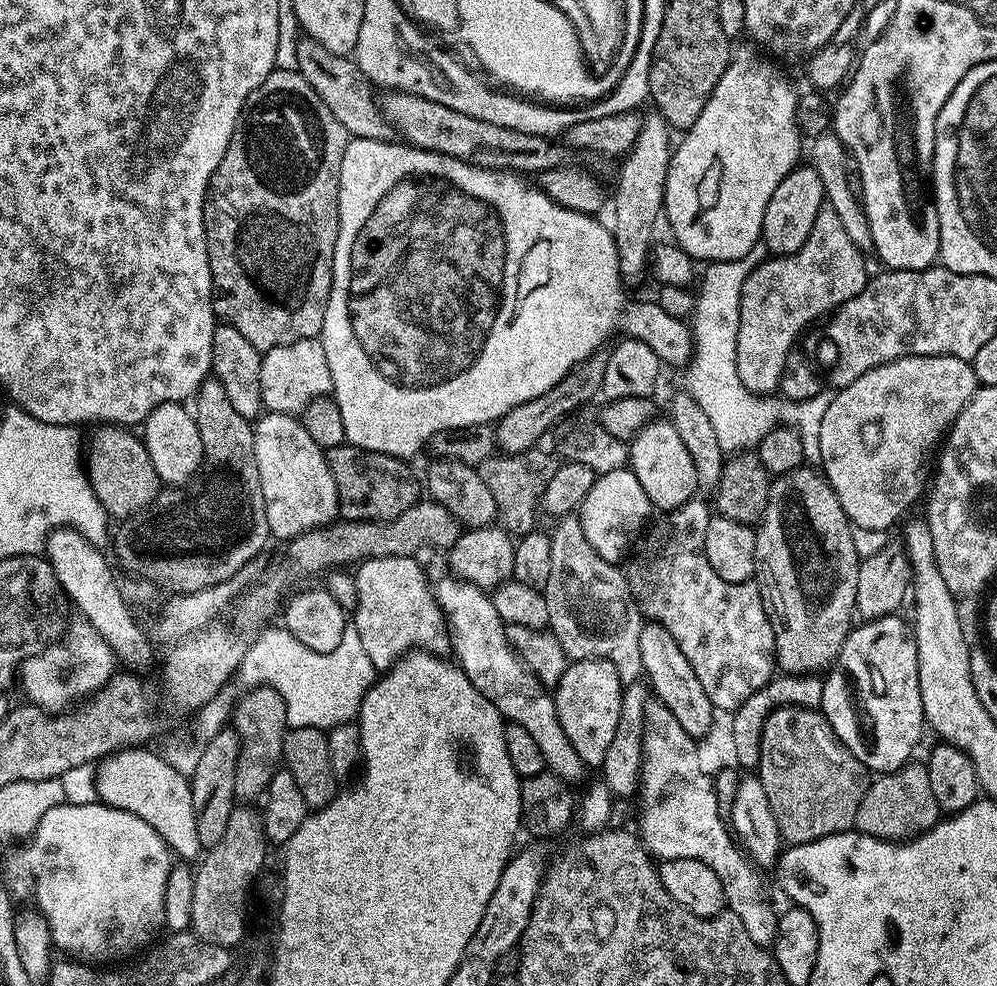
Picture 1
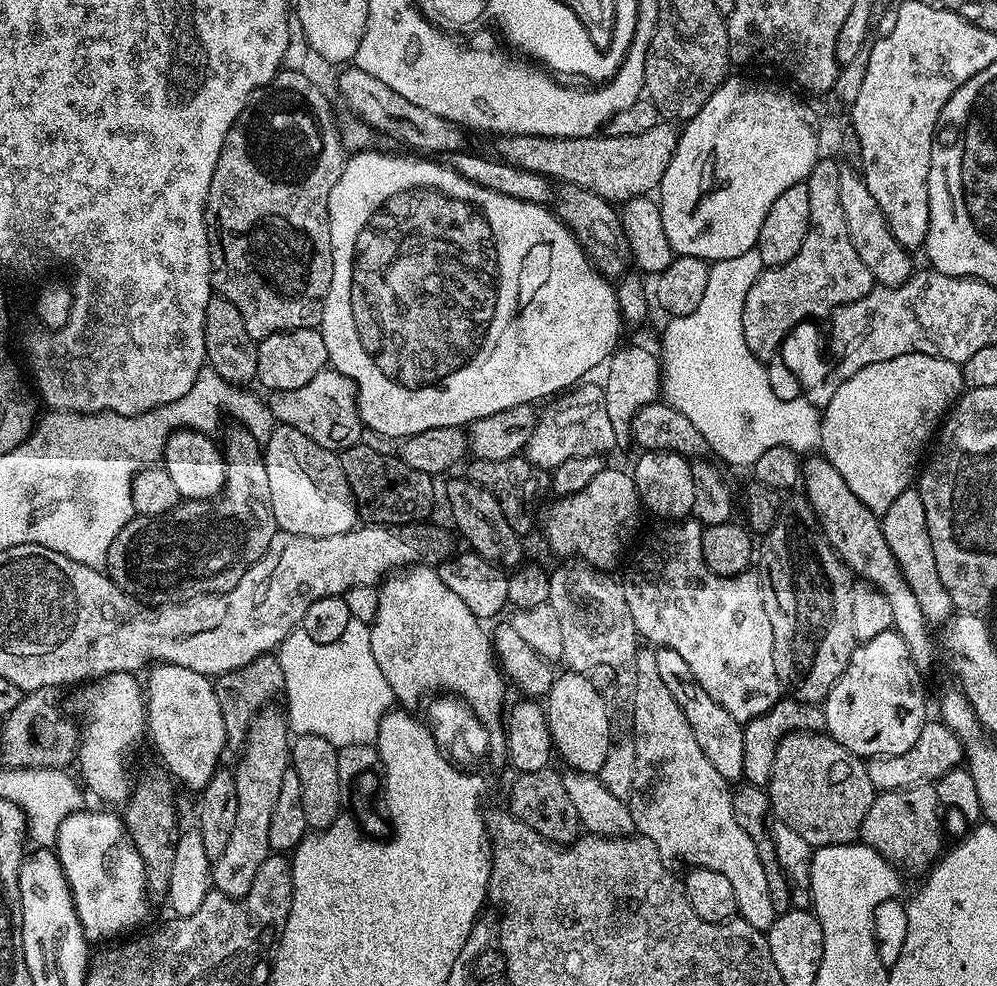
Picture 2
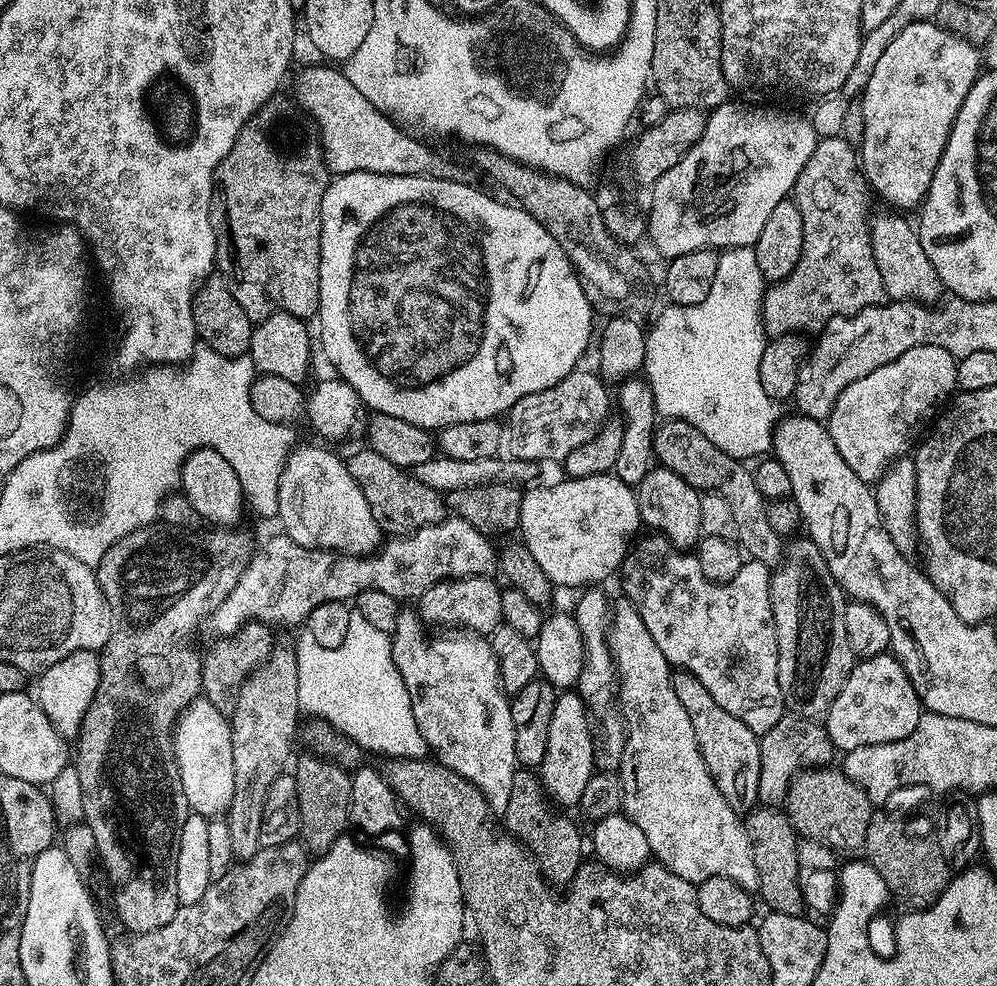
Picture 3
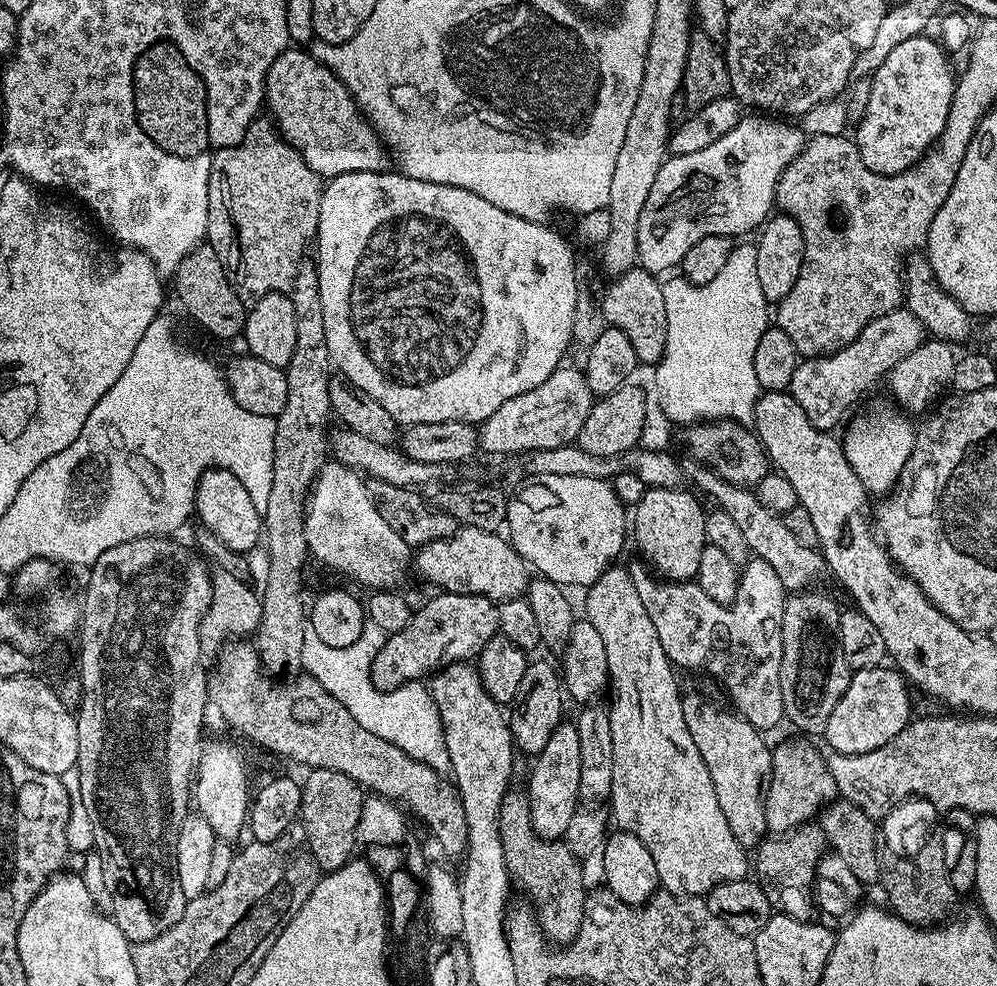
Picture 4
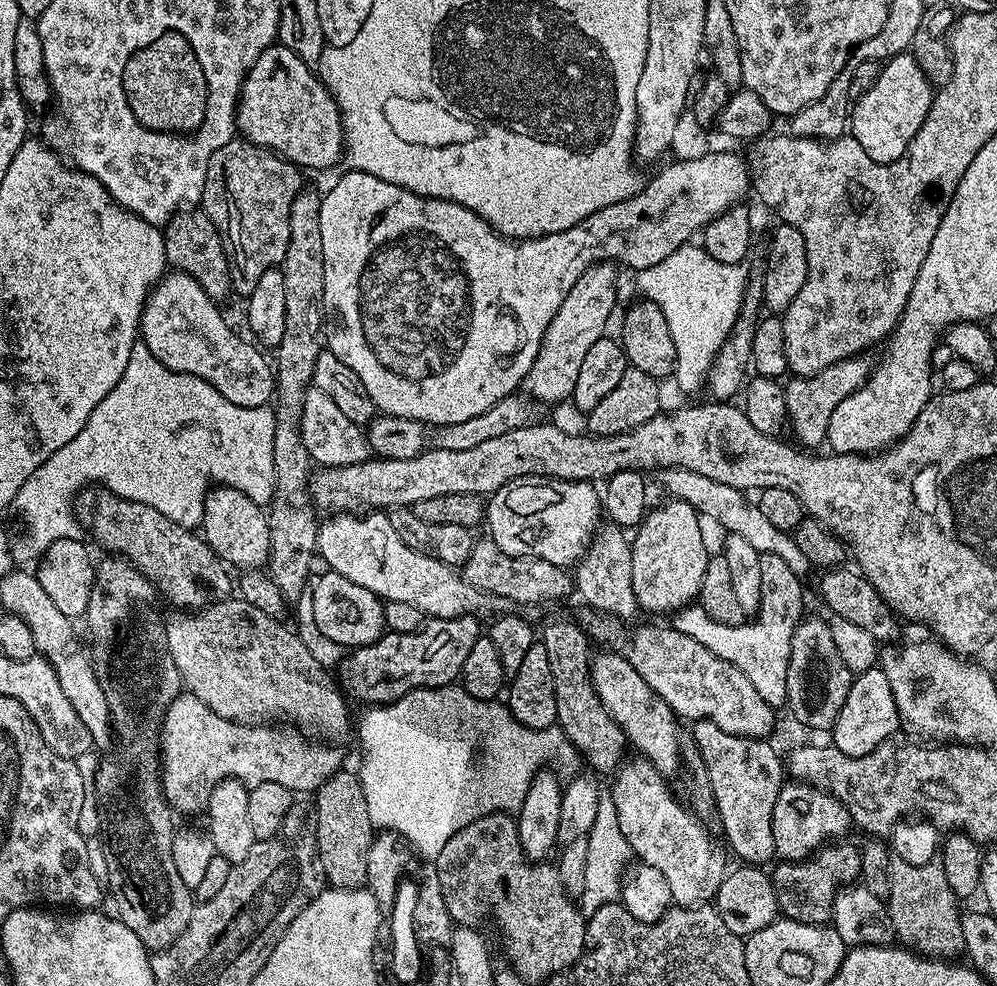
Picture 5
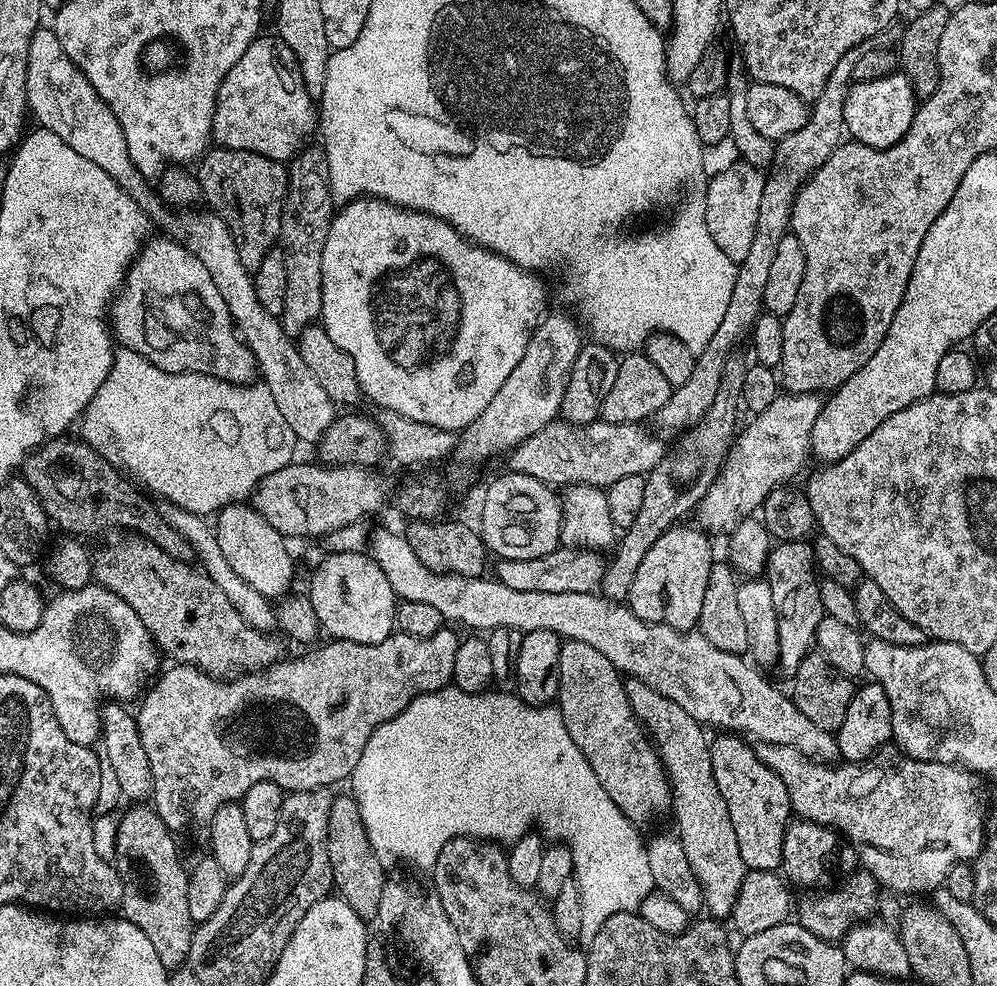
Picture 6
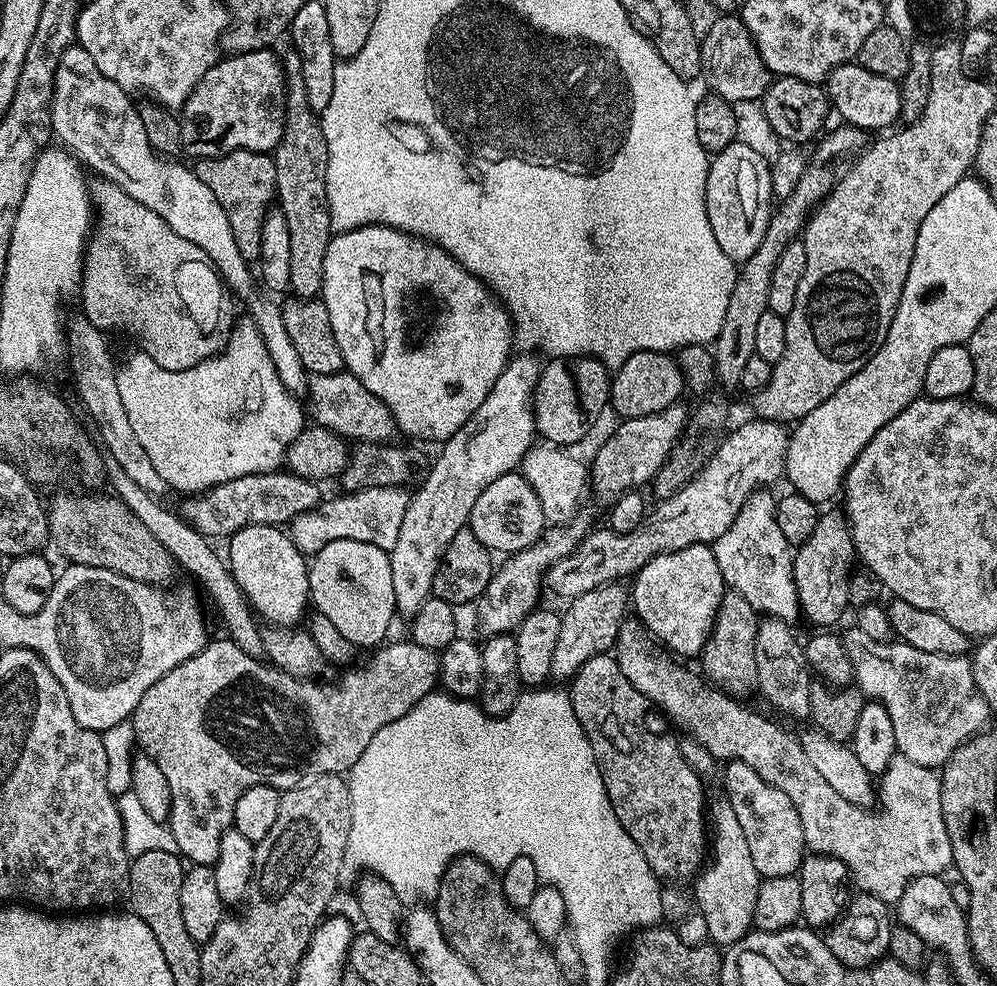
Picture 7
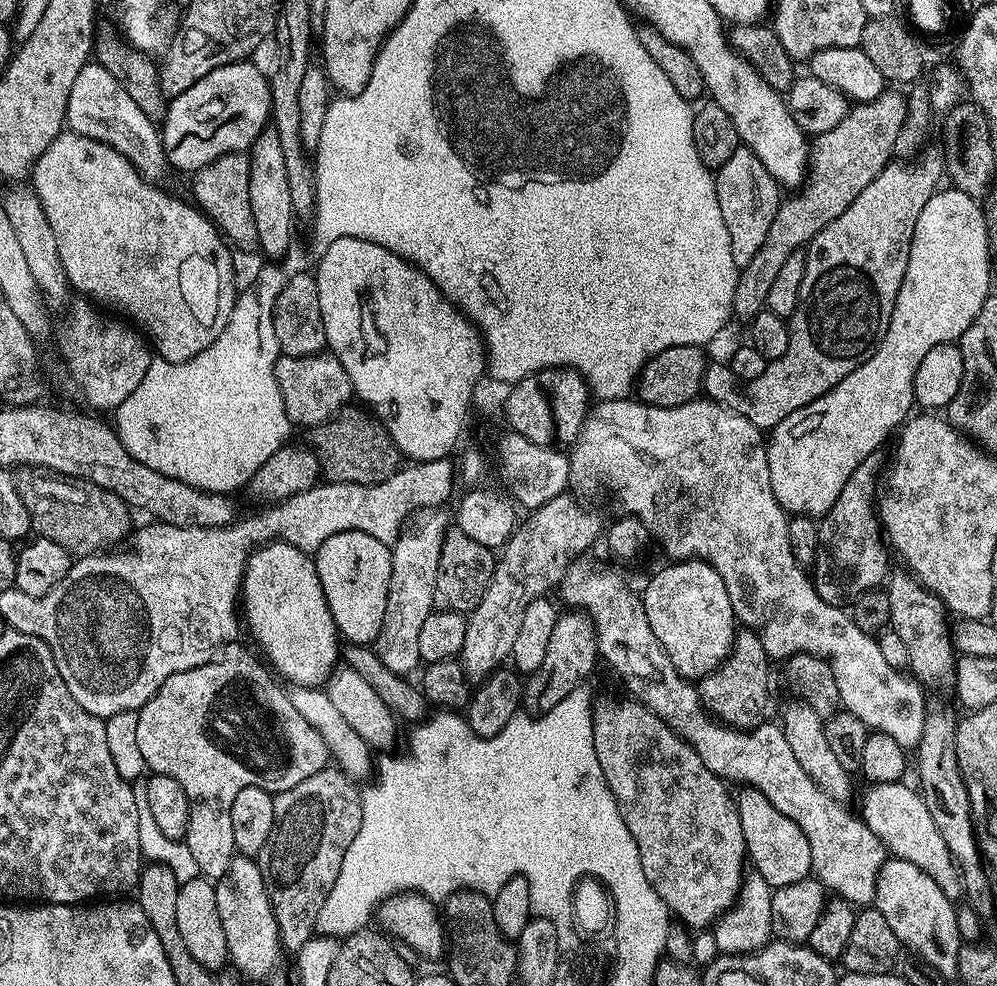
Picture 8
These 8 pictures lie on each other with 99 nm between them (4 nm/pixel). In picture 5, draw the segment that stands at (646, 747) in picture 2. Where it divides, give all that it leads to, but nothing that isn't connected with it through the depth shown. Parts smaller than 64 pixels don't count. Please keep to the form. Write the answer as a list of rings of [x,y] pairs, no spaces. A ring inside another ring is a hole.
[[[608,522],[592,537],[591,544],[574,568],[574,592],[588,603],[585,605],[591,611],[605,612],[618,620],[631,621],[631,616],[638,612],[638,605],[634,598],[632,546],[625,529]],[[628,758],[621,763],[614,776],[616,781],[610,789],[618,824],[622,826],[622,834],[626,834],[626,842],[632,848],[633,857],[639,863],[662,870],[670,886],[673,905],[694,908],[715,901],[718,886],[722,886],[730,871],[725,849],[720,849],[712,841],[711,834],[700,821],[703,819],[681,797],[680,801],[672,793],[668,785],[671,783],[666,777],[650,761],[635,759]]]

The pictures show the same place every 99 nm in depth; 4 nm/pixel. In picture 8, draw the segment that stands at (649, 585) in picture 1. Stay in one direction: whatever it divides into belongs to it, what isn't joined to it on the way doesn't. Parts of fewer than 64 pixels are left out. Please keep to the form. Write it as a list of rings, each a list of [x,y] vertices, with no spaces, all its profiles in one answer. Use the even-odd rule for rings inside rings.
[[[879,455],[866,458],[862,462],[862,466],[858,466],[858,470],[854,470],[854,474],[850,474],[850,482],[846,482],[846,486],[842,486],[842,494],[838,494],[838,502],[834,502],[834,506],[830,506],[830,510],[819,517],[820,529],[818,530],[818,546],[816,547],[814,583],[816,593],[827,604],[847,605],[857,596],[861,596],[863,592],[879,589],[889,575],[888,556],[890,557],[890,552],[886,547],[886,540],[882,535],[878,519],[878,480],[876,484],[876,475],[879,472],[881,475],[882,472],[880,459]]]

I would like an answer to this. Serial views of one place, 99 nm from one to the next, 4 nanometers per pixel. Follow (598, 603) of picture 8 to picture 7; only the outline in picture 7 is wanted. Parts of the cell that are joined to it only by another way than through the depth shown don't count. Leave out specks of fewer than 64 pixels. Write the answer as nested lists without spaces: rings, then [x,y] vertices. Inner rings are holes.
[[[628,618],[620,626],[620,633],[614,645],[614,655],[616,660],[620,663],[622,674],[626,674],[626,678],[630,678],[630,686],[634,686],[634,690],[638,690],[644,695],[649,702],[653,705],[656,704],[673,720],[674,723],[680,727],[685,728],[687,735],[691,739],[697,740],[702,746],[706,746],[706,750],[710,750],[710,754],[718,762],[727,762],[730,760],[737,760],[738,762],[746,762],[746,766],[751,766],[754,770],[758,770],[758,775],[761,778],[766,778],[766,782],[770,782],[770,786],[778,786],[778,790],[782,790],[782,794],[786,794],[786,798],[790,798],[790,802],[794,802],[794,810],[798,810],[798,818],[802,818],[802,830],[804,831],[804,843],[813,853],[822,856],[833,856],[842,861],[848,867],[848,875],[851,883],[856,884],[861,893],[865,896],[873,896],[878,898],[884,904],[894,906],[900,898],[906,886],[919,876],[939,876],[947,873],[947,868],[953,867],[952,863],[952,847],[950,846],[950,834],[946,830],[946,822],[942,818],[942,790],[940,789],[940,776],[935,771],[926,766],[918,766],[918,762],[910,762],[910,758],[902,755],[896,755],[890,762],[890,766],[886,766],[886,770],[879,773],[878,776],[878,807],[873,810],[872,808],[859,808],[854,802],[846,802],[846,798],[842,798],[842,794],[837,794],[830,786],[830,782],[826,782],[826,778],[822,778],[822,774],[818,774],[818,770],[814,770],[814,766],[810,766],[810,762],[806,758],[806,754],[802,750],[799,739],[795,735],[791,736],[786,729],[780,725],[775,724],[772,720],[767,720],[760,712],[755,712],[752,708],[747,708],[744,704],[738,704],[736,701],[731,700],[731,695],[725,691],[713,686],[711,683],[705,682],[699,675],[695,676],[692,672],[686,672],[684,669],[679,668],[676,664],[671,664],[668,660],[659,660],[654,653],[648,649],[648,644],[644,641],[645,633],[642,631],[642,625],[639,619]]]

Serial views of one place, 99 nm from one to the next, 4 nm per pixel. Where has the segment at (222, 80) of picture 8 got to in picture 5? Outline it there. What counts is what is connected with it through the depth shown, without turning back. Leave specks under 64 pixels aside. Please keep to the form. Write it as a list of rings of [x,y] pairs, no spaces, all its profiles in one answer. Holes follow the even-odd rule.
[[[279,42],[267,48],[258,58],[258,62],[250,66],[244,78],[244,85],[240,88],[240,100],[236,103],[236,127],[243,139],[269,148],[271,152],[277,152],[281,158],[290,161],[301,170],[332,168],[339,160],[341,163],[346,152],[344,123],[327,86],[320,81],[313,65],[302,62],[302,58],[294,54],[294,50],[284,47]]]

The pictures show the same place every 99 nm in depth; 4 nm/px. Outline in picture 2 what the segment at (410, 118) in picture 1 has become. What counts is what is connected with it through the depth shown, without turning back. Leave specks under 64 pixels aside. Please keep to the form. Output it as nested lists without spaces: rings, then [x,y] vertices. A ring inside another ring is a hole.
[[[659,122],[650,130],[630,137],[597,134],[576,139],[546,138],[545,136],[501,136],[497,135],[495,155],[504,163],[518,166],[524,171],[535,172],[545,178],[560,180],[564,184],[576,184],[590,190],[609,202],[625,202],[632,197],[647,197],[660,187],[663,174],[670,166],[672,155],[676,153],[678,128],[672,122]]]

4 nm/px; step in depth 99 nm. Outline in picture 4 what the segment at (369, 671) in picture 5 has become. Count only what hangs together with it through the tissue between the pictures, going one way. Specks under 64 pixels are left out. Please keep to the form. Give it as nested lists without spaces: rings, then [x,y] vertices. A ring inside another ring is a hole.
[[[445,591],[436,595],[440,596],[432,596],[421,608],[417,607],[407,626],[391,633],[385,639],[384,645],[377,650],[371,666],[372,683],[376,687],[389,692],[403,684],[423,681],[451,664],[463,664],[471,661],[473,658],[479,657],[482,646],[486,646],[486,642],[490,642],[490,638],[497,635],[496,604],[490,598]]]

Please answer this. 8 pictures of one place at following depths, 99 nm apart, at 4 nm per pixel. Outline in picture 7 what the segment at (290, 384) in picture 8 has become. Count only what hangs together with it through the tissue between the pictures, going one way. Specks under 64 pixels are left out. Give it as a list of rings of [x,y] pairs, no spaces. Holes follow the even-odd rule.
[[[345,370],[334,374],[309,375],[307,396],[306,408],[311,419],[349,442],[386,444],[397,439],[396,419],[394,414],[390,414],[386,402],[370,394],[370,390],[366,390],[366,386],[362,386],[352,372]]]

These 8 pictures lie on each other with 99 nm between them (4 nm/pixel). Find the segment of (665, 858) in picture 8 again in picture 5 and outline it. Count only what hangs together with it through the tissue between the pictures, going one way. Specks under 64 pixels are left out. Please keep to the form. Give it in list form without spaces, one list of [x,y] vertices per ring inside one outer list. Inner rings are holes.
[[[575,619],[548,620],[544,624],[542,642],[550,658],[550,674],[554,674],[554,694],[558,702],[556,724],[564,733],[565,740],[588,759],[589,764],[600,772],[615,773],[626,753],[626,737],[618,722],[602,706],[592,685],[592,662],[588,644],[590,637]]]

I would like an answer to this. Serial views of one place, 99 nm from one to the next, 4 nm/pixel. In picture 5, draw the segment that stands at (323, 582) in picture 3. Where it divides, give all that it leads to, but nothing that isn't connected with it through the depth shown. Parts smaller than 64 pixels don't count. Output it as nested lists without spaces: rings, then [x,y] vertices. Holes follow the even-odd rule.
[[[490,538],[477,539],[472,552],[462,565],[462,575],[476,588],[492,596],[506,598],[511,605],[544,604],[547,600],[560,600],[563,596],[572,596],[574,576],[569,569],[554,566],[542,558],[533,556],[511,556],[506,554]]]

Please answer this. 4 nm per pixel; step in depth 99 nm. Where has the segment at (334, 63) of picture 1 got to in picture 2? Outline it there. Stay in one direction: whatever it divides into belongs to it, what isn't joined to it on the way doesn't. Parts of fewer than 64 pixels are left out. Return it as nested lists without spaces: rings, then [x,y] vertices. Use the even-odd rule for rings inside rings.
[[[348,66],[336,80],[336,88],[344,99],[344,104],[349,108],[355,119],[372,127],[373,133],[389,136],[400,144],[405,144],[405,149],[416,154],[434,154],[430,152],[463,152],[465,129],[461,125],[443,120],[438,114],[430,114],[430,110],[422,110],[422,106],[414,106],[402,94],[394,94],[390,86],[384,82],[378,82],[378,78],[371,77],[364,70],[355,66]]]

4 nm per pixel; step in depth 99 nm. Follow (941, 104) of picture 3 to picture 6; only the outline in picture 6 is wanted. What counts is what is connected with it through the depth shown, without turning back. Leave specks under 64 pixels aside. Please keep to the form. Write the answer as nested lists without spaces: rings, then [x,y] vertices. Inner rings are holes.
[[[897,70],[891,76],[876,81],[855,81],[846,94],[844,126],[847,135],[857,144],[871,148],[889,148],[899,142],[910,130],[918,101],[912,83],[903,71]]]

